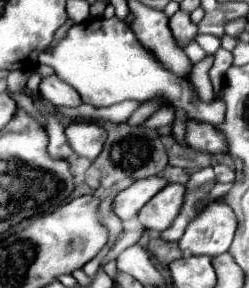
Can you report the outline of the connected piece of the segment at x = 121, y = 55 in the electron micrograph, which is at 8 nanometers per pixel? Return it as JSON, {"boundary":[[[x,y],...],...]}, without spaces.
{"boundary":[[[116,16],[106,20],[106,18],[88,18],[84,20],[82,24],[74,24],[66,36],[62,40],[58,40],[50,52],[42,52],[38,56],[38,64],[43,64],[54,68],[54,72],[58,74],[60,80],[64,80],[66,84],[70,84],[82,98],[84,104],[90,104],[90,106],[96,106],[96,108],[102,108],[102,106],[112,106],[112,104],[118,104],[118,102],[124,102],[124,100],[138,100],[138,102],[146,102],[146,100],[154,100],[154,98],[160,98],[164,104],[176,108],[176,110],[182,110],[186,112],[188,118],[194,118],[194,120],[202,120],[202,122],[208,122],[212,126],[220,124],[222,122],[222,116],[224,116],[224,104],[222,100],[214,100],[214,102],[202,102],[192,84],[186,80],[186,78],[180,78],[176,76],[174,72],[166,70],[154,56],[150,50],[146,50],[140,40],[136,38],[136,34],[132,32],[132,28],[118,20]]]}

